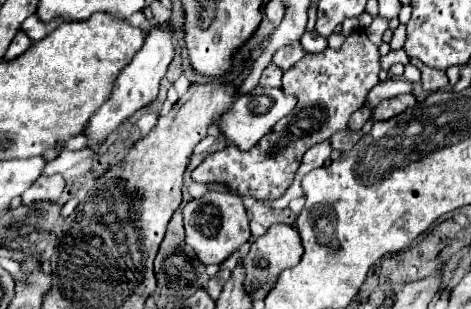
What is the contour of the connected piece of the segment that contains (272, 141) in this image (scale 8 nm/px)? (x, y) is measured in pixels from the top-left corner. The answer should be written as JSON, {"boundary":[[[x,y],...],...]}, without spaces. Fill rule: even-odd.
{"boundary":[[[352,32],[340,50],[326,48],[320,54],[306,54],[296,66],[284,72],[284,92],[296,96],[294,110],[280,120],[272,132],[268,132],[250,152],[240,152],[226,146],[204,158],[204,162],[192,170],[192,180],[200,184],[224,184],[228,192],[250,196],[254,200],[276,200],[288,190],[294,174],[302,162],[302,156],[314,144],[332,138],[336,132],[348,126],[348,118],[354,110],[362,108],[368,92],[378,84],[380,52],[378,46],[360,32]]]}

